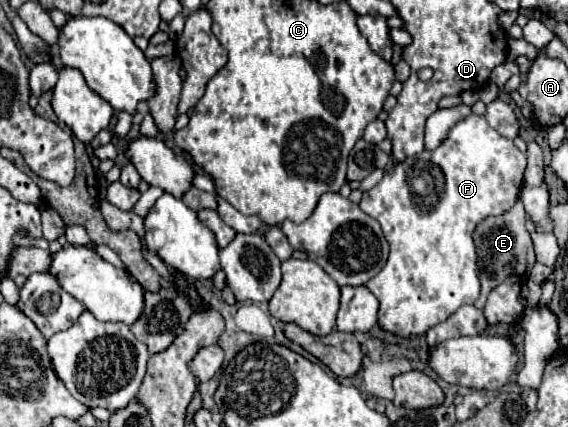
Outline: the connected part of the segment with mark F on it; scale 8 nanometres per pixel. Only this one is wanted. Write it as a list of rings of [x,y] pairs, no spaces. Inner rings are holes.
[[[471,114],[469,118],[457,122],[457,126],[453,126],[453,130],[449,132],[449,138],[441,142],[437,150],[429,152],[429,158],[433,158],[433,164],[437,164],[445,176],[445,192],[439,198],[439,202],[433,206],[433,214],[431,212],[423,214],[415,210],[413,196],[405,180],[403,164],[397,164],[393,170],[385,172],[379,184],[363,192],[359,204],[359,208],[365,214],[369,214],[381,224],[383,234],[391,246],[391,254],[385,268],[381,270],[381,274],[377,274],[377,278],[371,278],[367,282],[367,288],[379,300],[377,324],[381,330],[397,334],[401,338],[423,336],[429,328],[445,322],[463,304],[473,304],[479,298],[473,230],[483,218],[491,214],[501,214],[513,206],[513,202],[519,196],[523,184],[523,172],[525,172],[525,154],[517,150],[513,140],[501,136],[485,122],[483,116],[477,114]]]

